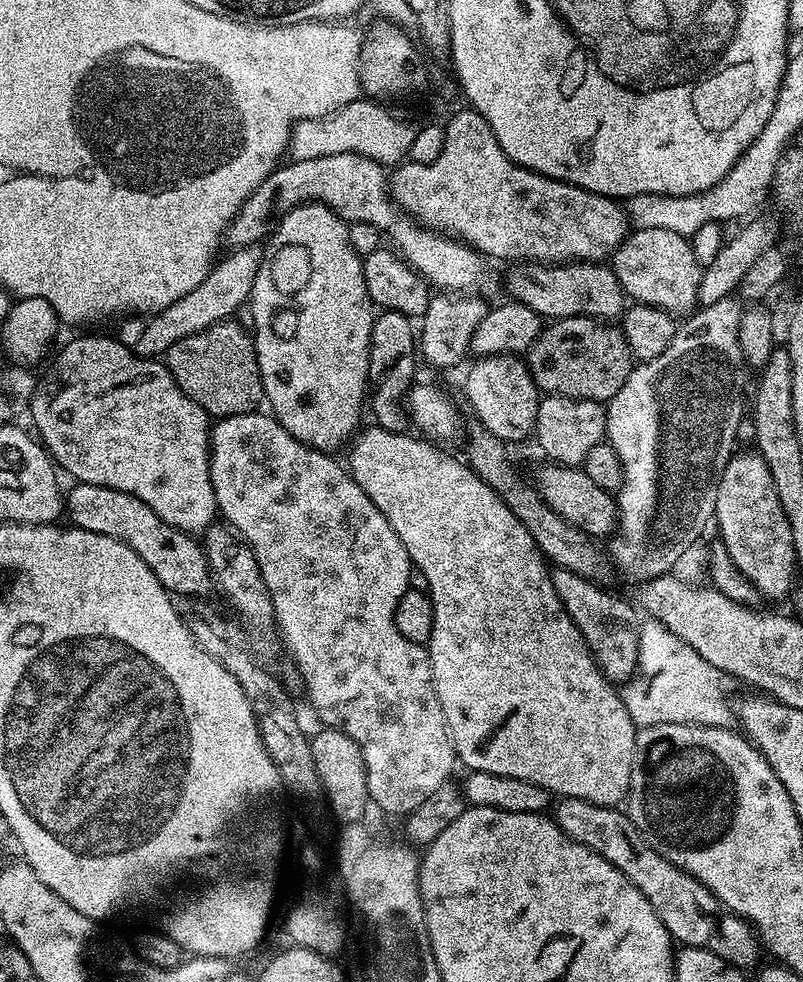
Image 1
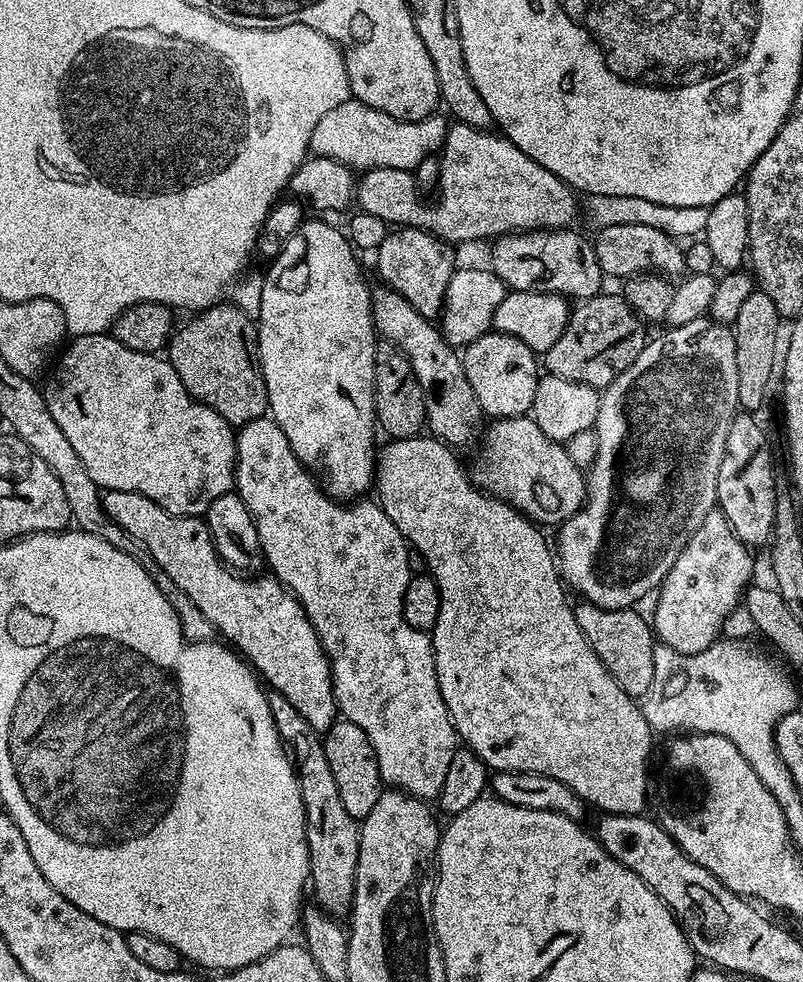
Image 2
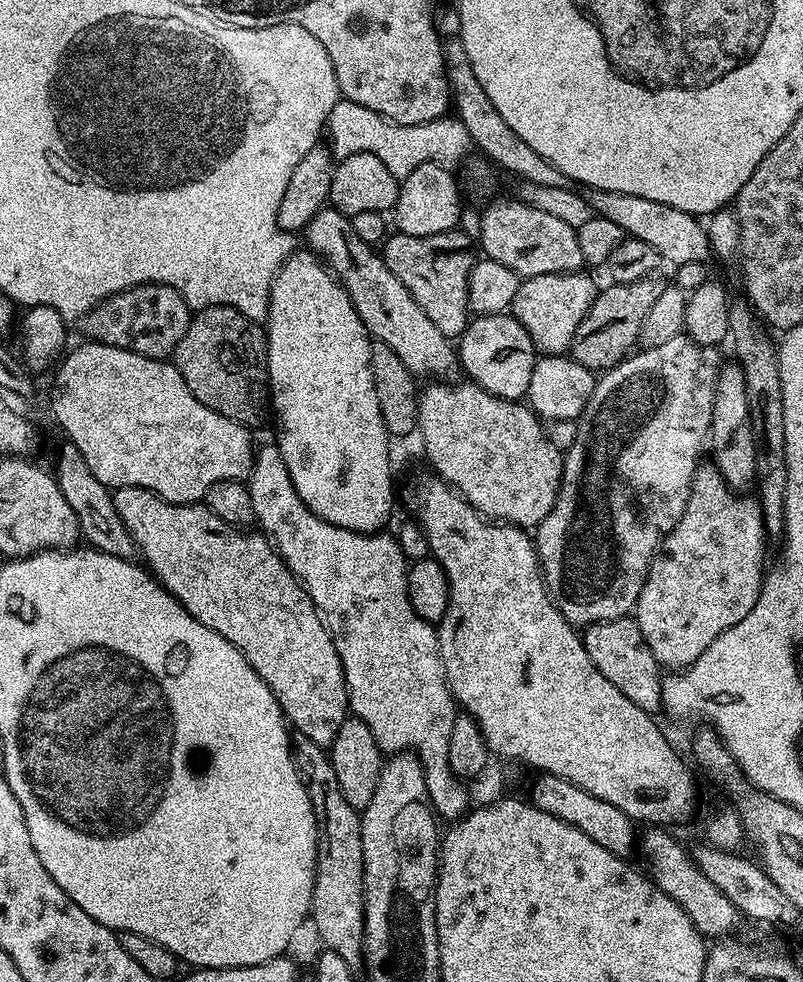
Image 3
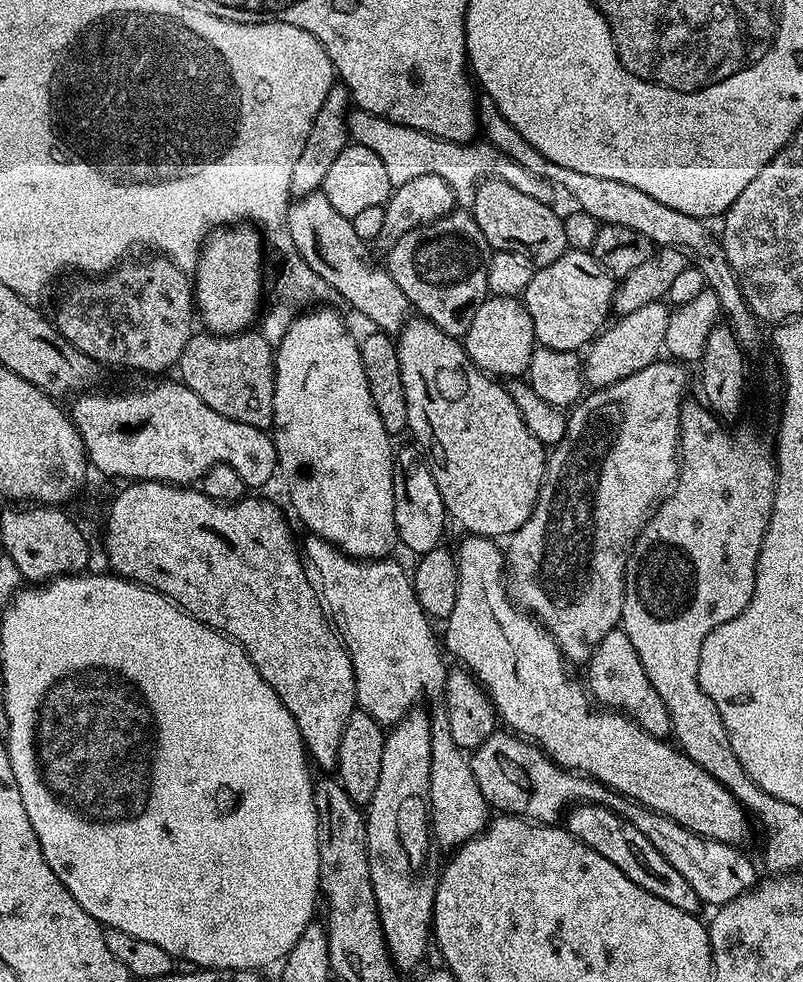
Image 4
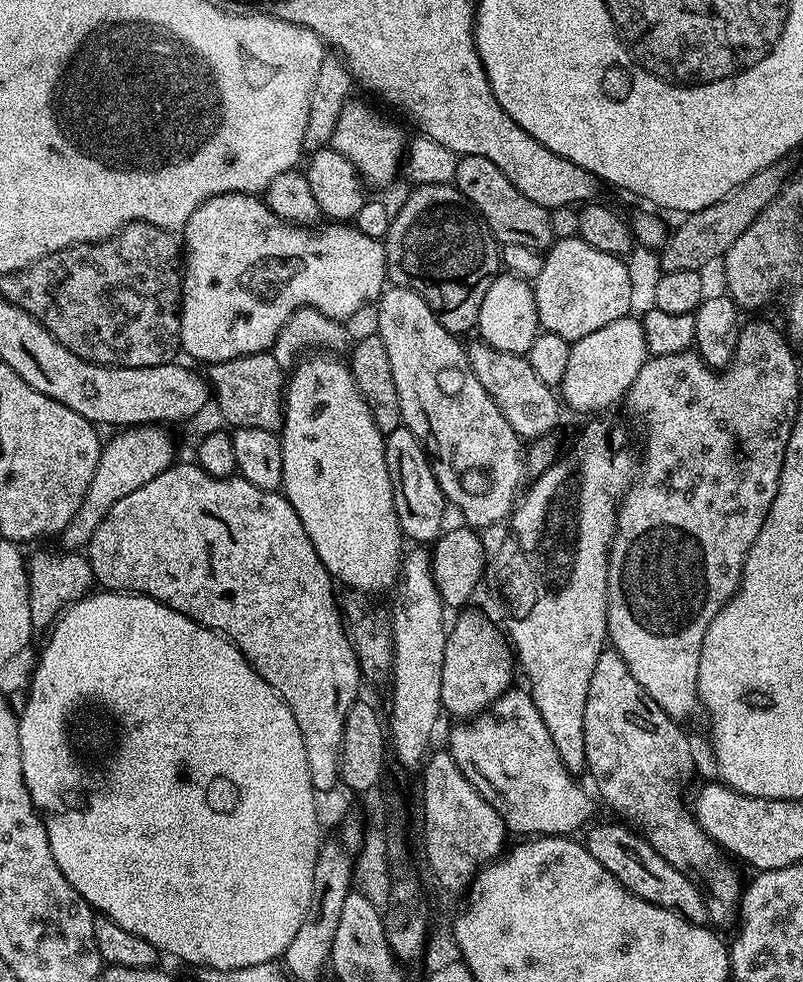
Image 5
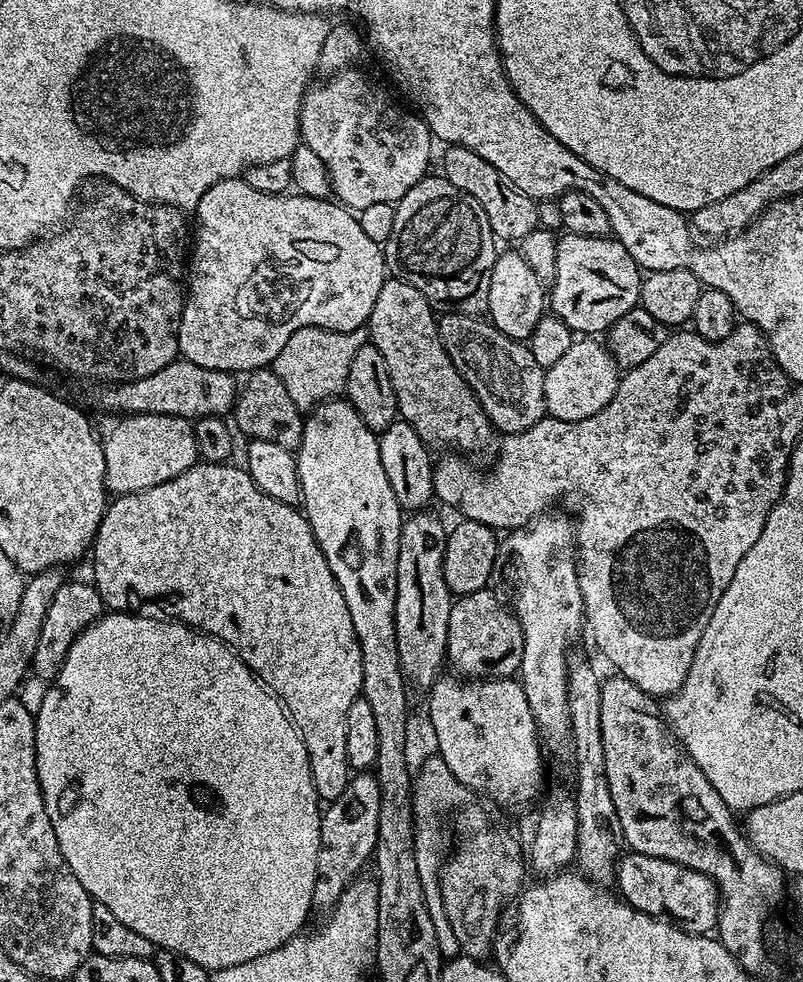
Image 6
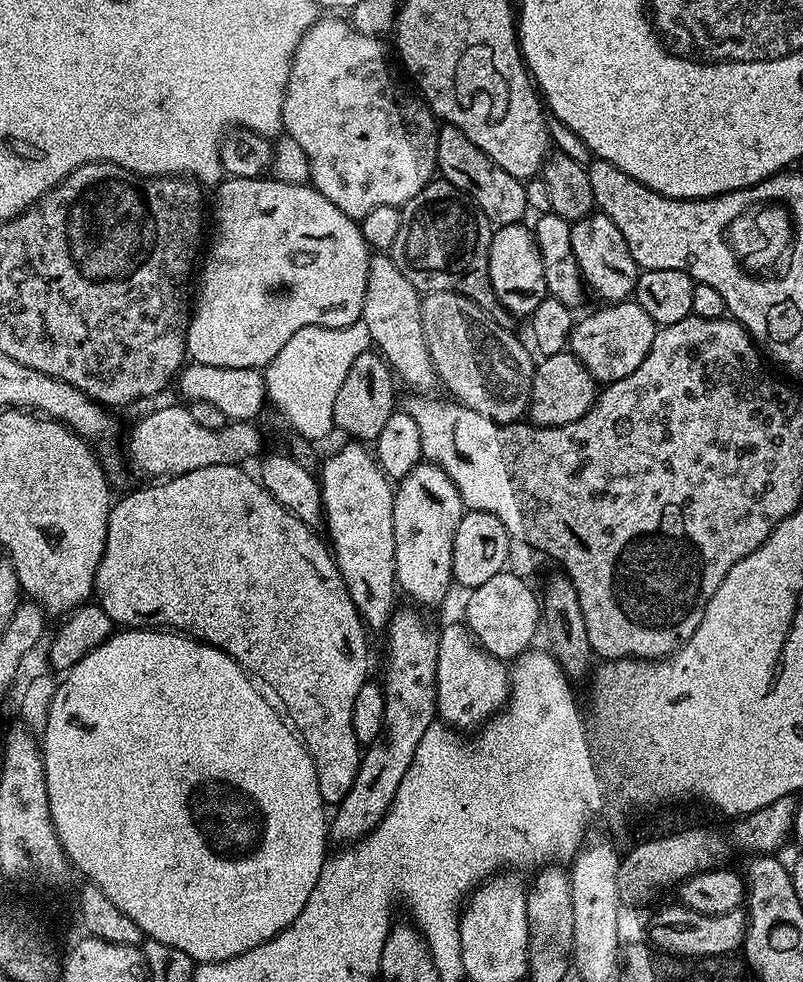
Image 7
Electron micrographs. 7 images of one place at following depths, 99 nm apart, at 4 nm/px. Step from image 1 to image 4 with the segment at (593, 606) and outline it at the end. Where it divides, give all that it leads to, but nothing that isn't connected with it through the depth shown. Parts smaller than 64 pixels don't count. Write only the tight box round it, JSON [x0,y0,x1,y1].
[586,627,672,738]

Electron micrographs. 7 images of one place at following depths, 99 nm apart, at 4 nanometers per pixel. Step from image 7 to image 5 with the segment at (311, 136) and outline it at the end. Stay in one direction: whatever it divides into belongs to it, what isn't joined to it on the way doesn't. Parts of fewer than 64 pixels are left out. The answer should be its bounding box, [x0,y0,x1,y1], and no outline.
[331,99,406,188]

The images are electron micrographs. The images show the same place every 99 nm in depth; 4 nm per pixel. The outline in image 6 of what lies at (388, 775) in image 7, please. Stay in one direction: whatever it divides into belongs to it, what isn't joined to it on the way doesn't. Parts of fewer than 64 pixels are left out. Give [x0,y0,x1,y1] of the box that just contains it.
[312,770,382,914]

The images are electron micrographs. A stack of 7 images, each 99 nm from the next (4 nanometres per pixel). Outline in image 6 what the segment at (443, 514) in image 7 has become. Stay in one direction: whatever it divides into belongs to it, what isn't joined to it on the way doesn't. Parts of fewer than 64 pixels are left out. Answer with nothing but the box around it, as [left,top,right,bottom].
[396,510,453,689]

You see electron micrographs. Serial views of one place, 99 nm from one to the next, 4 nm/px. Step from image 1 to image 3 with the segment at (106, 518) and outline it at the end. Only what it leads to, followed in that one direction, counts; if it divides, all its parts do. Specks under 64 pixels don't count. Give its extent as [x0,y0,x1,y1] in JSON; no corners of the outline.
[111,486,350,749]

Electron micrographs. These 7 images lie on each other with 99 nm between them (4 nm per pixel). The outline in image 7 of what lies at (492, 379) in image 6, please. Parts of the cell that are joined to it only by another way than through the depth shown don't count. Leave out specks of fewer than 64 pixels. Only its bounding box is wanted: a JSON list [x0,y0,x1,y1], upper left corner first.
[420,292,534,424]

